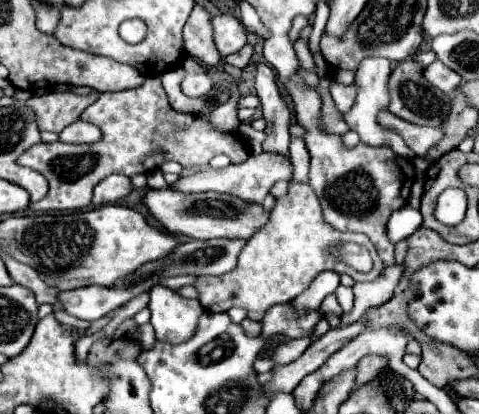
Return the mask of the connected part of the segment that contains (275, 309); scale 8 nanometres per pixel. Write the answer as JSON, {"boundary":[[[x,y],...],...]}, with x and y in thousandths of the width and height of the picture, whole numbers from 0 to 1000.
{"boundary":[[[605,734],[568,739],[555,763],[543,773],[547,783],[547,812],[564,816],[576,807],[593,807],[601,816],[635,816],[656,802],[664,773],[672,763],[664,754],[639,754],[639,758],[614,758]]]}

